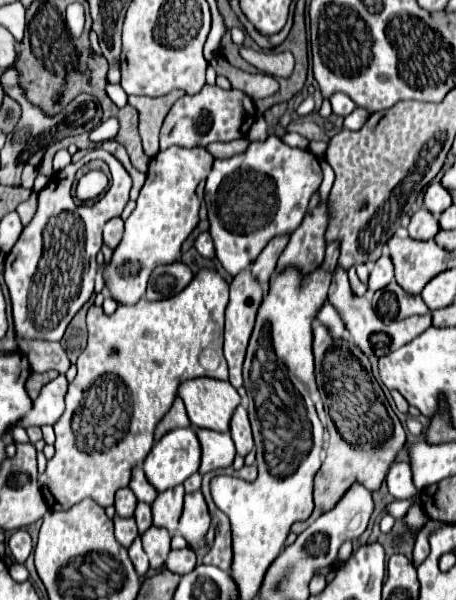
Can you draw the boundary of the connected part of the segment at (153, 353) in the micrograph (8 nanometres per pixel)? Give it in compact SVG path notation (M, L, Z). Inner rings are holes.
M200 270L186 290L168 300L148 302L142 298L134 306L120 306L110 316L106 316L100 306L88 308L88 346L78 356L78 374L68 386L66 412L54 424L56 454L48 460L46 472L38 478L50 510L56 508L56 504L62 510L70 510L84 498L94 498L104 508L112 506L116 490L128 486L132 468L140 466L152 450L156 424L170 410L180 382L202 376L228 380L228 364L222 354L226 306L228 284L224 278L214 270ZM206 350L214 352L214 368L202 364Z

